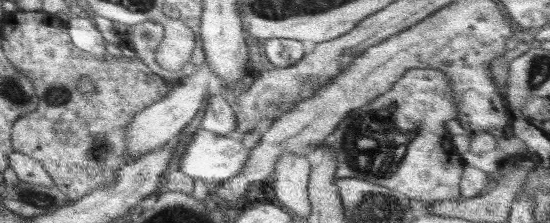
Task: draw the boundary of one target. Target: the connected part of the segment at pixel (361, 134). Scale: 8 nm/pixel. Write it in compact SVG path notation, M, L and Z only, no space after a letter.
M433 67L408 70L394 82L391 91L376 97L365 106L350 111L323 141L335 153L337 167L335 179L364 179L364 181L399 191L408 198L424 201L426 205L440 200L461 199L460 182L465 156L456 151L445 128L447 121L457 117L454 102L450 82L444 72Z

